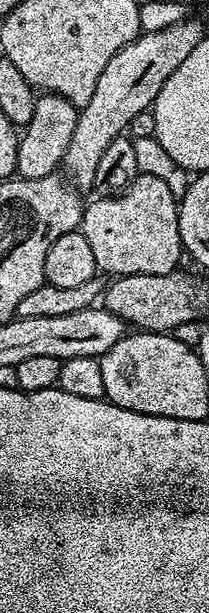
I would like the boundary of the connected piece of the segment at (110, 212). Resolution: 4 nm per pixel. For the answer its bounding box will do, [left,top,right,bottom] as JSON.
[79,174,182,278]

